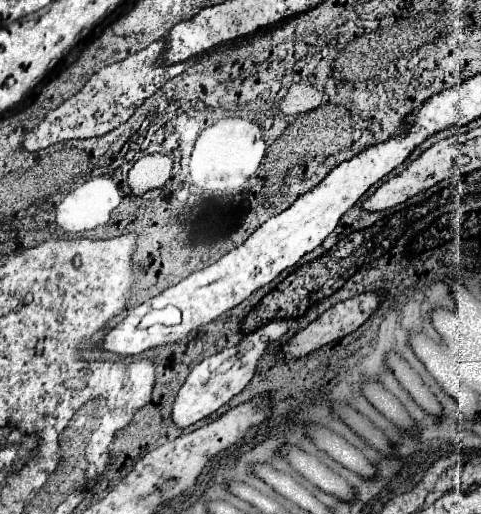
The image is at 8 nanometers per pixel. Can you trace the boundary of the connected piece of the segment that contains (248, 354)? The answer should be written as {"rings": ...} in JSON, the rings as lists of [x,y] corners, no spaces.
{"rings":[[[274,321],[268,323],[266,327],[262,327],[260,331],[254,331],[246,337],[242,337],[240,345],[224,349],[208,359],[204,359],[202,363],[198,363],[192,373],[188,375],[188,379],[184,381],[184,385],[180,387],[176,401],[172,405],[172,413],[170,419],[174,421],[174,425],[178,425],[180,429],[186,429],[206,417],[210,417],[212,413],[216,413],[222,405],[226,405],[234,395],[238,395],[254,377],[256,373],[256,365],[260,363],[262,355],[266,353],[266,347],[270,341],[280,339],[284,333],[288,331],[286,321]]]}

